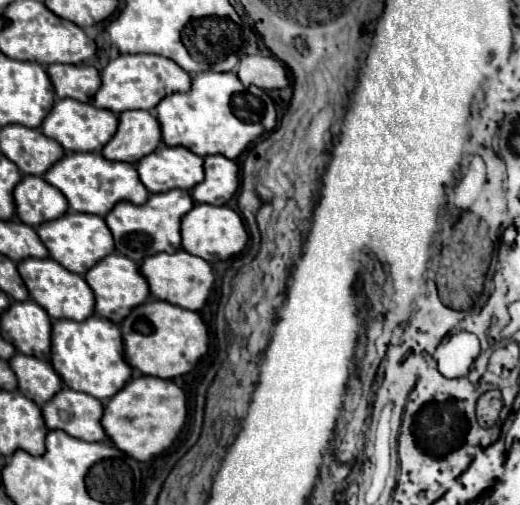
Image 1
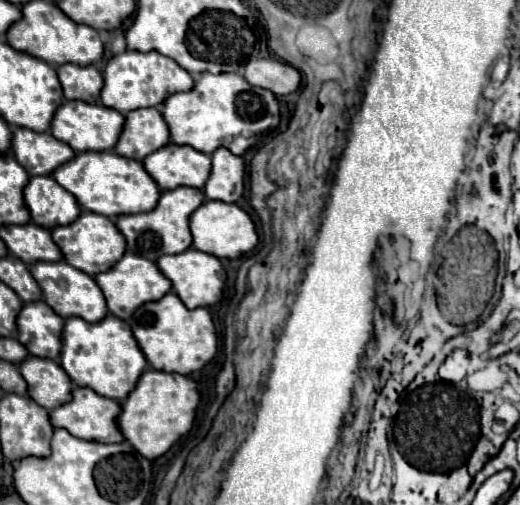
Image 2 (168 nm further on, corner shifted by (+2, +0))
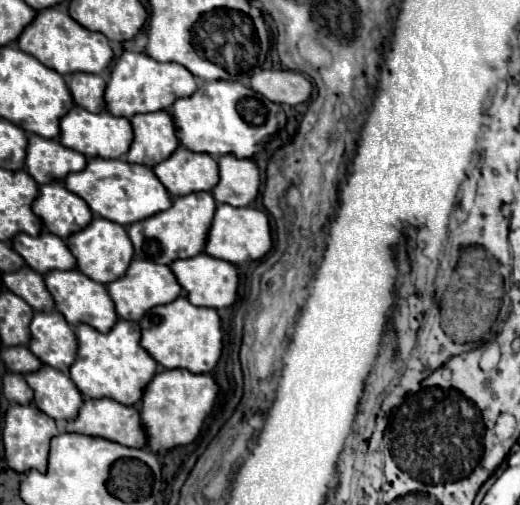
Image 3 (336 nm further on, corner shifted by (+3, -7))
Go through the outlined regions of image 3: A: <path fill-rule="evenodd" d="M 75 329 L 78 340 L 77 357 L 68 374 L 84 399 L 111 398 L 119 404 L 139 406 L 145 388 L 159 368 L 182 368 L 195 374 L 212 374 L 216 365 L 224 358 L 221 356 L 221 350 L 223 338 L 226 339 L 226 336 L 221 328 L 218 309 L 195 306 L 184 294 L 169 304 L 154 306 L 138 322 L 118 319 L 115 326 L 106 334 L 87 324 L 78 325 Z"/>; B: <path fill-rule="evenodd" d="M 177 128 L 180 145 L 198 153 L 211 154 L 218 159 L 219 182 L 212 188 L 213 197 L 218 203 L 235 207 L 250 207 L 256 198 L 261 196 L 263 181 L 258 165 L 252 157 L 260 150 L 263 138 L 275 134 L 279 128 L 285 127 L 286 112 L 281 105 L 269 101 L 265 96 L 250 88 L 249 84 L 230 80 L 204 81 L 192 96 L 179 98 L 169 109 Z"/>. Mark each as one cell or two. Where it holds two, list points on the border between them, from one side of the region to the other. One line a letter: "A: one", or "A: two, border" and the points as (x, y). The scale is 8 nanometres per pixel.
A: two, border (138, 322), (141, 332), (140, 345), (159, 367)
B: two, border (217, 158), (220, 155), (233, 153), (238, 157), (249, 157), (251, 159)

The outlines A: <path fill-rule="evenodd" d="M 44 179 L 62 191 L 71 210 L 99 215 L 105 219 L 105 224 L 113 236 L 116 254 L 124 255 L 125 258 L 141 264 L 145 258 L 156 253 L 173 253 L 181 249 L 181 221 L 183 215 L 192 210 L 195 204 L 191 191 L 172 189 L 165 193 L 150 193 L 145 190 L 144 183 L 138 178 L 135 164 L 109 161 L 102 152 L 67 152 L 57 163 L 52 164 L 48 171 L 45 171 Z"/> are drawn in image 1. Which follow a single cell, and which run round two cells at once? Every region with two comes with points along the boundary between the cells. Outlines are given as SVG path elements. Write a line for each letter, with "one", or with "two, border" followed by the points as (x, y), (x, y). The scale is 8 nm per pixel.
A: two, border (151, 193), (142, 203), (132, 203), (128, 200), (119, 201), (102, 217)

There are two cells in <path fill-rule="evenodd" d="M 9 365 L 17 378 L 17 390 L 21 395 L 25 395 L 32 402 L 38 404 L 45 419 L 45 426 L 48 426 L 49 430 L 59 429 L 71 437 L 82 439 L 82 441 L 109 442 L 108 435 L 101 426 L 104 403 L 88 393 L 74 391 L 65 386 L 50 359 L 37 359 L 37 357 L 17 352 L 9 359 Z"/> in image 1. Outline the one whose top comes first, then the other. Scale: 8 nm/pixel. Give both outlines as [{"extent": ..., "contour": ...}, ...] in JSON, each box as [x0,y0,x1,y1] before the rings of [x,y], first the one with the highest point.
[{"extent":[9,352,63,408],"contour":[[[17,352],[9,359],[9,365],[17,378],[17,390],[40,408],[63,389],[62,378],[56,373],[50,359],[37,359]]]},{"extent":[41,385,109,442],"contour":[[[64,385],[41,410],[49,430],[59,429],[82,441],[109,442],[101,426],[103,404],[88,393]]]}]

